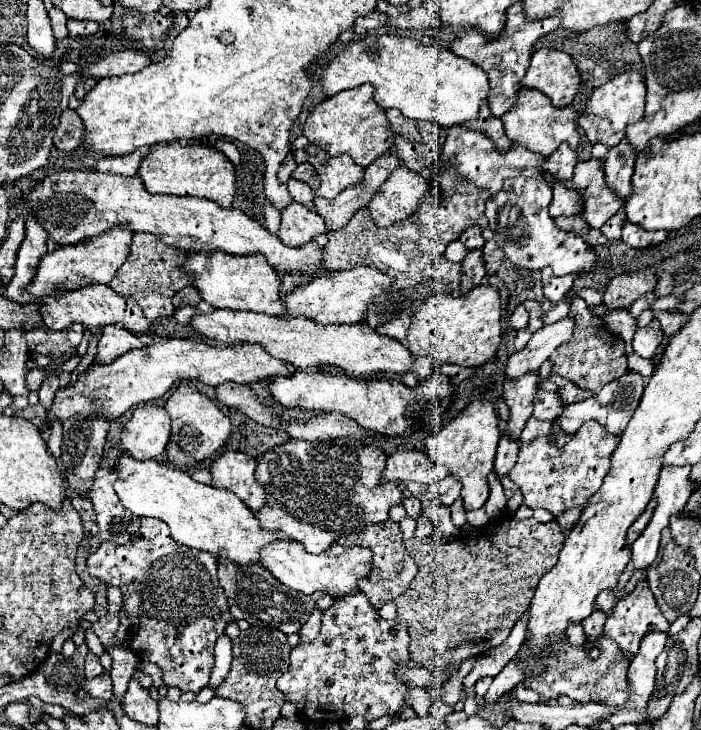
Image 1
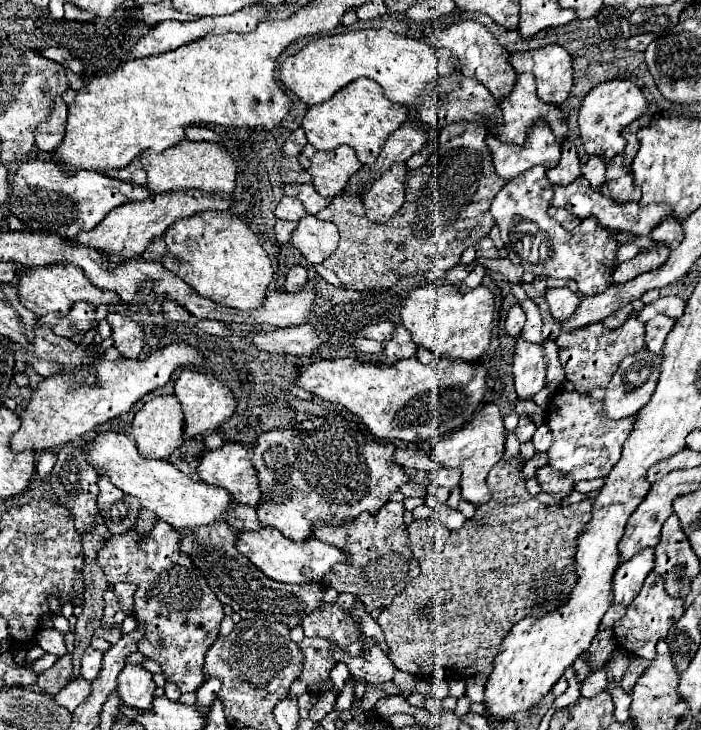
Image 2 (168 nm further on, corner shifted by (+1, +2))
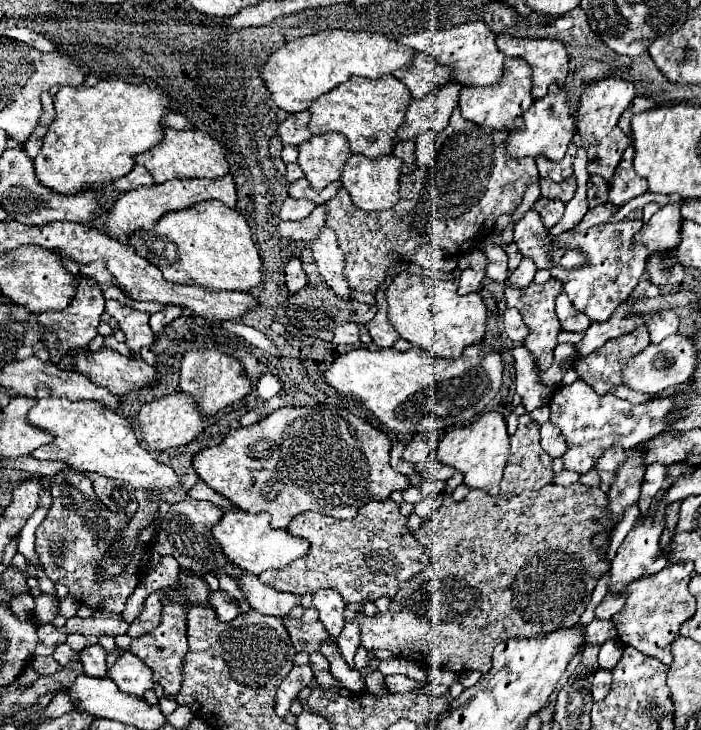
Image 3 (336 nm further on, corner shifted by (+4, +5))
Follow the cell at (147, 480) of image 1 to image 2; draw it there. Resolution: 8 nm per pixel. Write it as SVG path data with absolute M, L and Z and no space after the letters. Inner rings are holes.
M99 433L93 449L85 449L85 453L99 475L111 477L111 483L115 487L139 499L141 509L153 511L159 519L167 521L175 529L197 529L203 525L225 521L229 509L233 507L233 497L229 495L229 491L207 485L205 481L191 481L165 459L141 457L135 443L123 433Z

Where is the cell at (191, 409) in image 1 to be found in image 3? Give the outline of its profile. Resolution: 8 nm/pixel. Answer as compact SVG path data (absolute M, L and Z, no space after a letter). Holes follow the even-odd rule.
M204 348L204 350L188 350L184 354L180 366L180 390L190 394L200 406L200 410L206 416L210 416L230 404L240 402L252 390L252 382L246 376L244 366L236 358L220 350Z

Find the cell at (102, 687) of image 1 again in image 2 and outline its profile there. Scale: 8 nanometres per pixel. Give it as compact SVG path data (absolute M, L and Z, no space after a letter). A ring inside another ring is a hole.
M77 677L77 679L73 679L67 687L63 687L63 689L55 695L55 701L73 713L75 707L77 707L83 699L87 699L89 695L91 695L91 681L85 681L85 679L81 679L81 677Z

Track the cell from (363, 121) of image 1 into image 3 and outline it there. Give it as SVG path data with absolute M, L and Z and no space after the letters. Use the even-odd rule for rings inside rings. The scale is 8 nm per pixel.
M380 76L378 80L370 78L350 78L342 86L318 96L318 100L310 106L310 132L324 134L324 132L340 132L348 138L352 154L364 154L368 158L392 154L396 144L396 130L404 122L406 108L412 96L408 88L396 80L394 76Z

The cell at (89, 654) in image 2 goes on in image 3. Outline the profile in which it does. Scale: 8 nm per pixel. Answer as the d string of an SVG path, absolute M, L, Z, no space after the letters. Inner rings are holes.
M92 644L92 646L86 646L82 652L82 664L84 664L84 672L88 676L94 676L94 678L104 678L108 674L106 670L106 650L100 646L100 644Z

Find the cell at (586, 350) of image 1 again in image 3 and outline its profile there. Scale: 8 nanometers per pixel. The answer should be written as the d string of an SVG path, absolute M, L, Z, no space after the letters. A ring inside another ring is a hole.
M642 324L630 334L608 340L598 352L592 352L590 356L586 356L586 360L582 360L582 364L576 364L574 368L580 374L580 380L586 380L586 384L590 384L600 396L604 396L610 394L612 388L624 384L622 368L626 360L640 354L648 344L648 328L646 324Z

